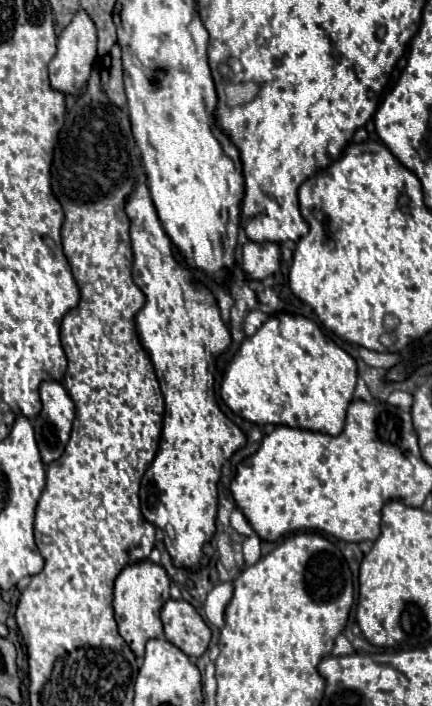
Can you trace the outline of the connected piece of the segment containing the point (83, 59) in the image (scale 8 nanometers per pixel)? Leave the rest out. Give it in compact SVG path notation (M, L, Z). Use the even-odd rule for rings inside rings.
M76 12L74 20L62 30L58 38L58 52L52 58L48 70L50 70L50 84L54 90L62 94L72 94L78 96L80 90L86 86L86 80L90 76L92 64L96 58L96 32L94 32L94 22L86 12Z

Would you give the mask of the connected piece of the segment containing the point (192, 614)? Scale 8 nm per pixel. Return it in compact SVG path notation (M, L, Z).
M168 600L162 606L160 620L164 624L164 636L178 646L186 656L200 658L210 642L210 628L202 616L186 600Z

